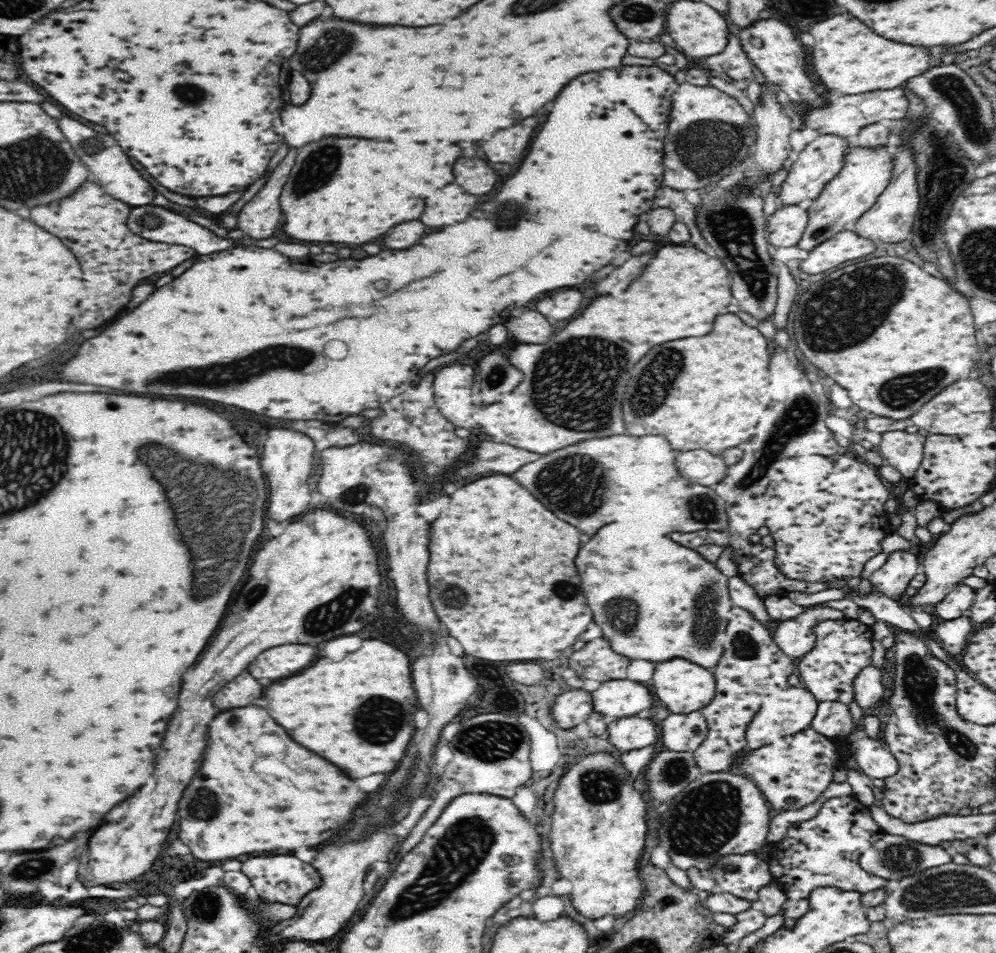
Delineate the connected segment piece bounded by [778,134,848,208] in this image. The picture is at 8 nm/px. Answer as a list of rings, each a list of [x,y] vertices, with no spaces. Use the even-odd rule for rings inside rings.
[[[826,134],[826,136],[818,135],[802,151],[795,154],[793,157],[794,162],[787,170],[786,179],[780,185],[778,208],[799,206],[805,200],[813,201],[816,199],[816,196],[819,196],[822,192],[824,185],[842,168],[844,151],[847,146],[847,138],[832,136],[831,134]]]

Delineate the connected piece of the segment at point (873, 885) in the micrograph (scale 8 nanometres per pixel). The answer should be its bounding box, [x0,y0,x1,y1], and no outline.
[769,795,895,918]

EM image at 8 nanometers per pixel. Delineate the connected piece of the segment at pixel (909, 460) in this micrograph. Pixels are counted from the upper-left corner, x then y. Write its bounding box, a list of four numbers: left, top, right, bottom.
[876,430,925,481]

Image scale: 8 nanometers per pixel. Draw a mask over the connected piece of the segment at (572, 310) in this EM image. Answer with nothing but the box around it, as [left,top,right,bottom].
[536,290,584,320]

